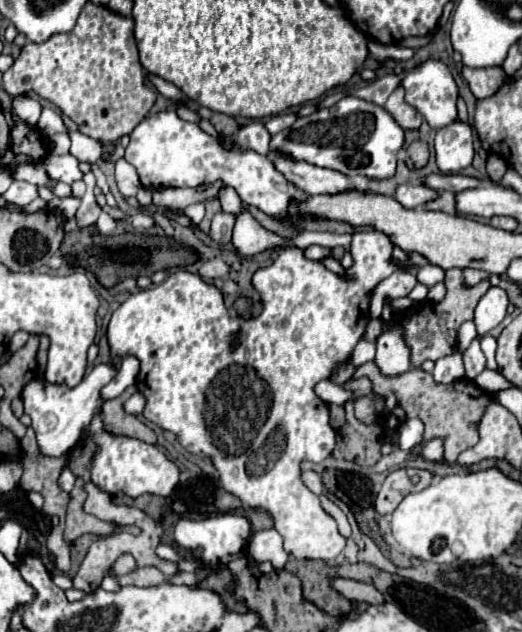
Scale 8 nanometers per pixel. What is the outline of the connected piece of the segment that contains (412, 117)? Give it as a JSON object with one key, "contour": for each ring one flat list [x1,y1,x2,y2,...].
{"contour":[[397,87,397,89,391,93,391,97,387,99,387,103,385,103,383,107,385,107,385,111,387,111,405,131,415,131,415,129,421,127,423,117,421,117,411,105,407,105,407,103,403,101,403,89,401,89,401,87]]}

